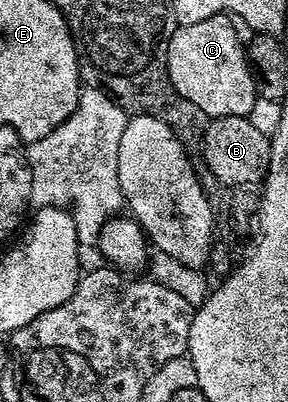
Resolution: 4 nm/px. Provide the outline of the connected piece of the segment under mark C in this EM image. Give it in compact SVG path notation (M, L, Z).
M213 18L206 21L194 22L193 24L185 23L182 28L178 29L176 33L168 40L168 72L166 68L166 79L169 84L172 85L172 89L175 90L178 95L185 100L188 104L191 104L196 109L197 113L203 114L205 117L215 118L218 116L248 116L251 113L252 103L257 103L258 97L256 95L255 84L252 81L252 69L249 68L248 56L244 48L240 45L240 40L236 37L236 32L227 24L227 19Z

